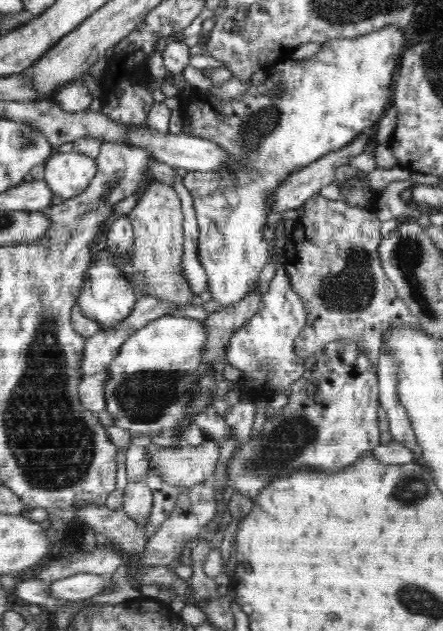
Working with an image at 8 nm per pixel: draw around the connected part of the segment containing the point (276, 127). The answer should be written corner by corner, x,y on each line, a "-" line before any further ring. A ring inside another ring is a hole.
391,23
391,25
383,27
383,29
362,34
361,37
355,37
355,39
343,39
342,37
339,37
339,39
329,39
329,41
321,43
320,50
309,59
297,61
289,58
281,63
275,63
273,73
268,72
265,80
259,83
259,85
251,84
246,89
246,92
238,98
223,100
223,98
217,98
215,94
191,88
190,94
182,99
179,107
180,116
183,122
185,119
188,121
189,135
199,139
206,139
207,141
213,140
213,143
216,143
221,149
226,151
230,159
230,162
223,166
221,171
191,172
182,178
184,187
194,200
193,208
195,209
199,225
199,262
205,268
212,298
222,305
221,309
231,307
233,303
241,301
245,295
250,291
256,290
255,287
259,286
261,270
270,259
270,244
266,243
265,239
263,239
263,228
267,227
268,215
274,213
274,192
293,173
302,171
304,167
317,161
323,155
345,147
349,142
359,137
361,133
373,130
375,123
382,117
387,107
390,106
392,95
390,95
389,91
391,91
391,83
393,83
391,77
393,77
393,71
397,69
397,63
399,63
402,53
408,47
405,45
405,35
406,29
399,29
398,25
392,25
-
275,88
281,88
281,95
279,97
267,97
266,93

